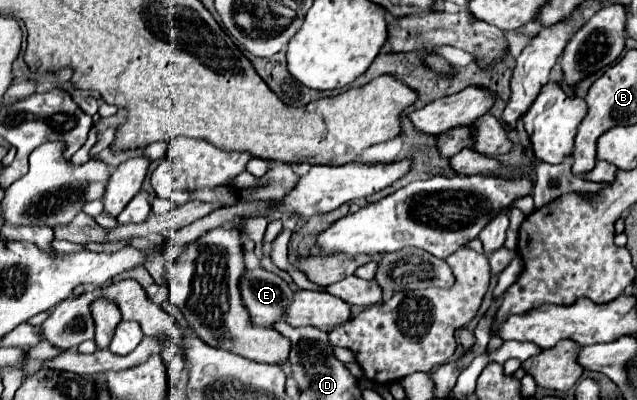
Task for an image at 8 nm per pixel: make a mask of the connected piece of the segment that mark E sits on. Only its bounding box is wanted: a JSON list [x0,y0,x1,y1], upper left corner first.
[241,268,295,326]

